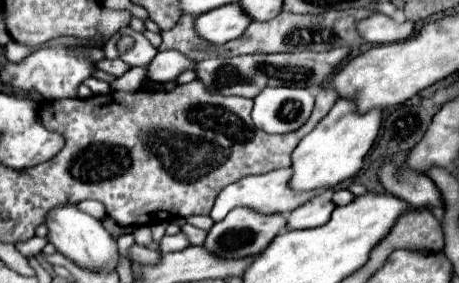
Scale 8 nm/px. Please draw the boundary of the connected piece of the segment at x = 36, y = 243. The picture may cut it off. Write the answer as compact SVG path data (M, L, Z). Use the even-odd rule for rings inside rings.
M32 237L30 241L18 243L16 249L18 249L22 255L38 255L46 243L48 243L46 237Z

